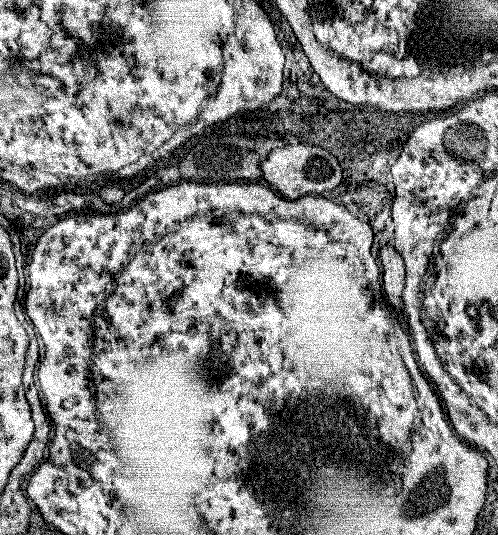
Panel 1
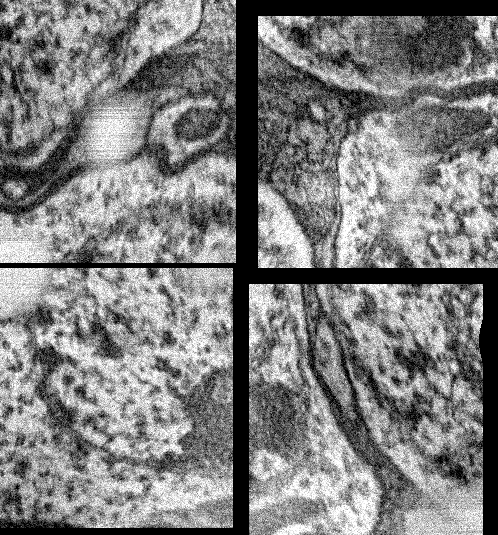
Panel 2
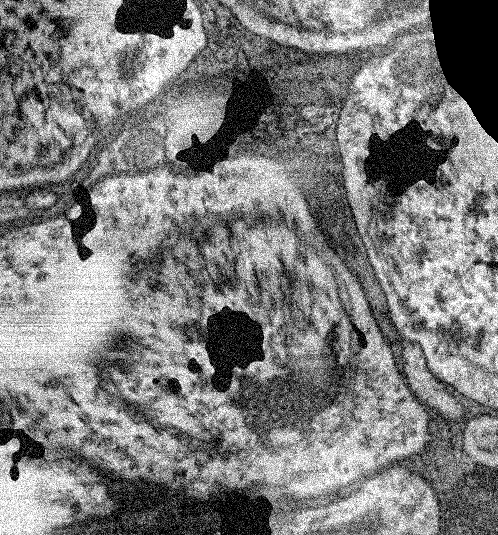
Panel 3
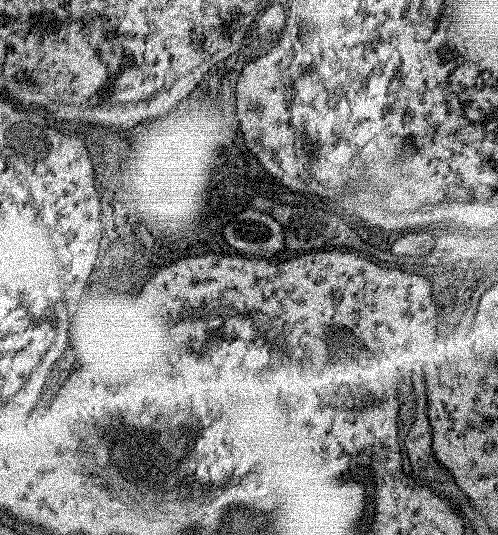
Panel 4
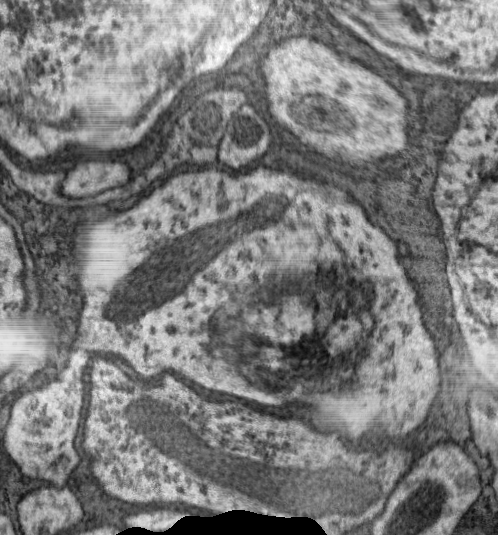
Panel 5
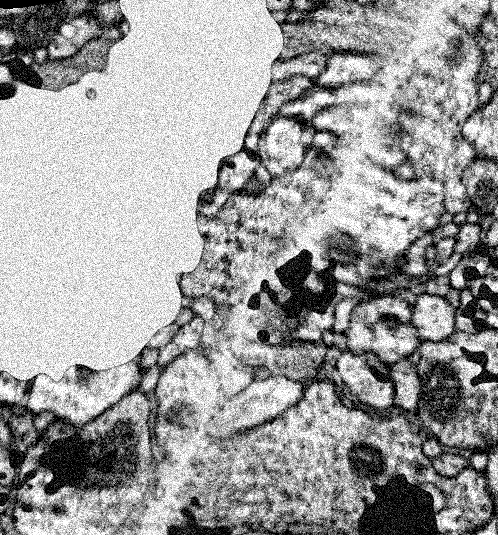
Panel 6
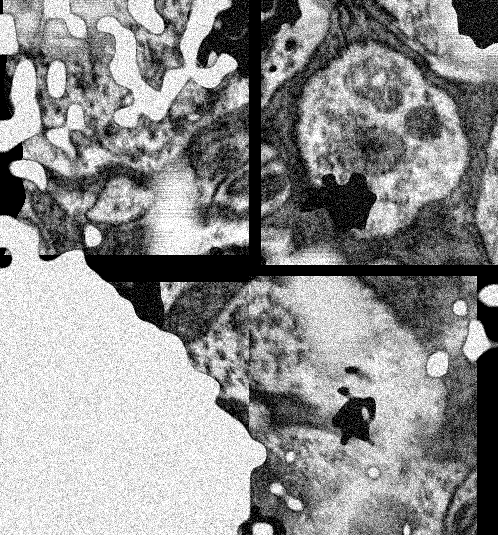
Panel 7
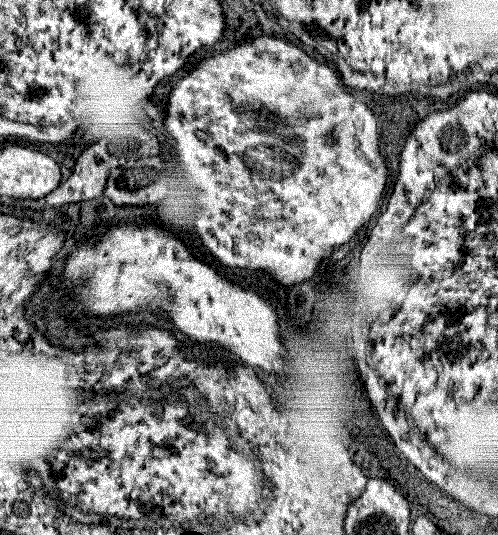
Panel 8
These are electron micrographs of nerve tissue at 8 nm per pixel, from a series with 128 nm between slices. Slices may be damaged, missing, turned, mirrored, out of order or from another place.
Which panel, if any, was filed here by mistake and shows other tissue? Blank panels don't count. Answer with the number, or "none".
6

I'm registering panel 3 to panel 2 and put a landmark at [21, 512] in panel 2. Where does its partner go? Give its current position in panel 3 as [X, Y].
[106, 518]

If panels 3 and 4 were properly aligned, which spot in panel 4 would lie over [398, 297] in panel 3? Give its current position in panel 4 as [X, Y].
[40, 364]

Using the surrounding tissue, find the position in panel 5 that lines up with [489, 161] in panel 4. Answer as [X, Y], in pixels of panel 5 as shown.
[29, 68]

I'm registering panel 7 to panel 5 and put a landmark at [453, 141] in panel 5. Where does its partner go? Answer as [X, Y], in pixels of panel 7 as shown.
[483, 146]

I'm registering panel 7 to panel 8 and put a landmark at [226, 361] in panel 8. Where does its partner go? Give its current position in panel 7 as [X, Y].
[313, 382]

